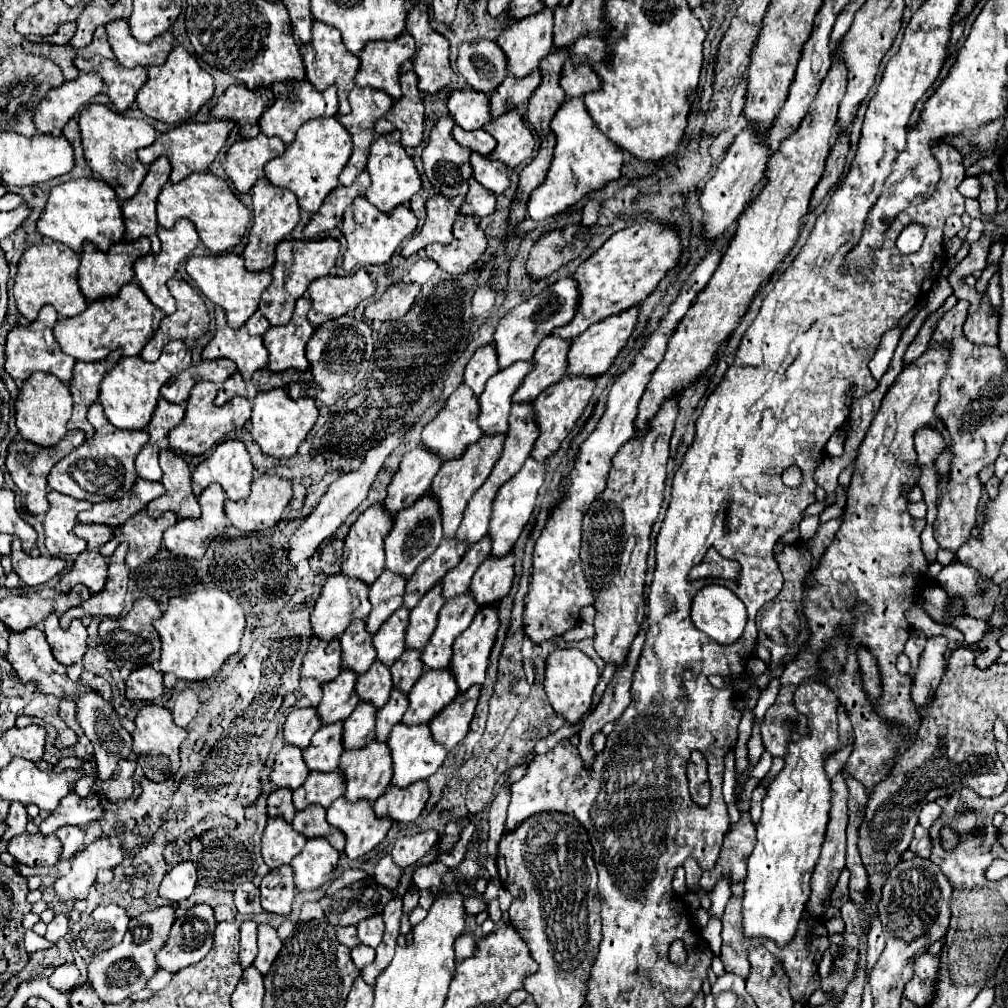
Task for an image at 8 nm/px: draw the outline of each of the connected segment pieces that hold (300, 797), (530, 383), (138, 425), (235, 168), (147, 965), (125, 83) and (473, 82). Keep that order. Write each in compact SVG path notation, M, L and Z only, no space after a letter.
M309 772L303 786L293 792L295 810L303 810L311 804L319 804L329 808L333 800L341 798L345 792L345 782L341 780L341 772Z
M547 336L541 346L537 346L533 354L533 368L521 382L521 386L515 390L511 402L513 404L525 404L533 402L537 394L541 394L545 388L551 384L559 382L567 370L565 360L567 360L567 350L569 342L557 336Z
M173 340L165 346L165 350L161 352L159 360L149 364L145 362L141 356L125 356L121 358L113 370L109 370L109 374L105 374L105 378L101 380L101 390L99 390L99 402L105 408L105 416L107 420L115 426L115 428L123 428L123 430L145 430L151 414L157 406L159 400L159 390L165 382L169 382L173 376L177 376L181 370L191 366L191 350L187 348L185 342L181 340Z
M257 134L251 140L235 142L225 156L225 174L233 182L233 186L247 194L253 184L263 176L263 166L281 156L285 152L285 144L281 138L269 138L265 134Z
M161 906L157 910L145 912L137 918L131 918L125 938L117 946L113 946L111 950L101 952L91 960L91 964L87 968L87 984L99 994L99 998L103 1002L119 1004L121 1000L129 998L129 994L145 988L147 980L157 972L155 954L167 942L173 922L175 922L175 908L173 906Z
M75 58L75 66L87 72L97 72L101 74L105 86L107 86L107 96L111 98L113 106L117 108L117 112L125 112L137 92L143 88L143 84L147 82L147 68L123 68L117 60L107 60L107 58L91 58L91 60L81 60Z
M479 38L459 46L457 70L473 90L491 94L507 76L507 60L497 42Z

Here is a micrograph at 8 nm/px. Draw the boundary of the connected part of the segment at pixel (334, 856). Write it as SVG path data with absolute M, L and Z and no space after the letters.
M325 838L307 840L305 850L291 862L295 874L295 888L315 890L327 884L333 878L337 860L339 860L339 852L333 850L329 842L325 842Z

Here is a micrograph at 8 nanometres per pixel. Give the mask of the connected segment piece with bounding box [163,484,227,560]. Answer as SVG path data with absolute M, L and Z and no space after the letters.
M217 484L207 486L207 490L199 496L201 516L197 520L183 518L175 526L165 530L163 544L175 556L199 560L205 554L209 542L215 536L223 534L227 526L223 502L225 502L225 492L221 490L221 486Z

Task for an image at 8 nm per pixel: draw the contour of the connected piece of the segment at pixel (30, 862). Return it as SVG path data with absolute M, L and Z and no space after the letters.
M21 834L9 840L7 852L25 866L55 866L61 858L61 842L57 836Z

